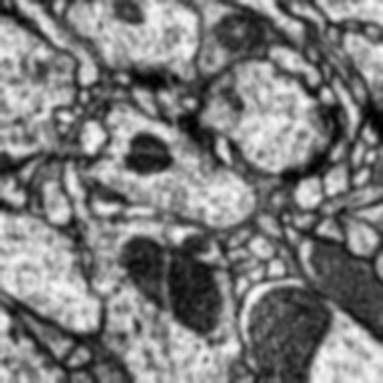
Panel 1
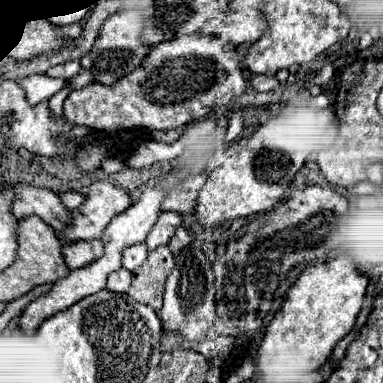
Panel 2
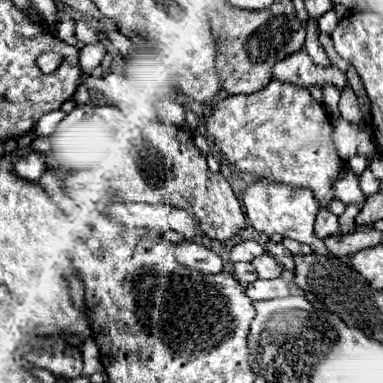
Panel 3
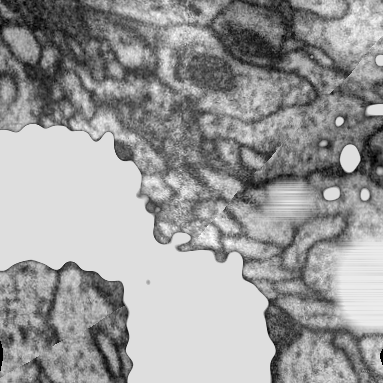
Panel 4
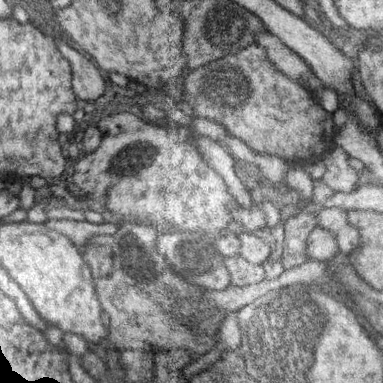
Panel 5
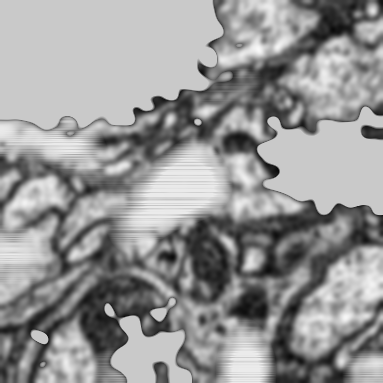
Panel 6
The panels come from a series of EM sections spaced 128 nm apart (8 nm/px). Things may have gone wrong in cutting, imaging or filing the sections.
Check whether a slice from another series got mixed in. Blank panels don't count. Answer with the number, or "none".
none

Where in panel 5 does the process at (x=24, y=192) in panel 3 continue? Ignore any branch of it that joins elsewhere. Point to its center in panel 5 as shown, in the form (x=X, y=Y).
(x=45, y=263)

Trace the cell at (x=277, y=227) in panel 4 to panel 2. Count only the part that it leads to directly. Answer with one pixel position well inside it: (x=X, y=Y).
(x=106, y=201)

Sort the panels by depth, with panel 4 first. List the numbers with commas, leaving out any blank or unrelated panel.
4, 2, 6, 5, 1, 3

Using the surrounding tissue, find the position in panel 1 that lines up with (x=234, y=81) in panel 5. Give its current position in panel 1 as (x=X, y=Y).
(x=235, y=87)

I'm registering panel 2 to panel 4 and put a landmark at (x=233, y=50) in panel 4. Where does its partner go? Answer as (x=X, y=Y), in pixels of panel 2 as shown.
(x=161, y=53)

